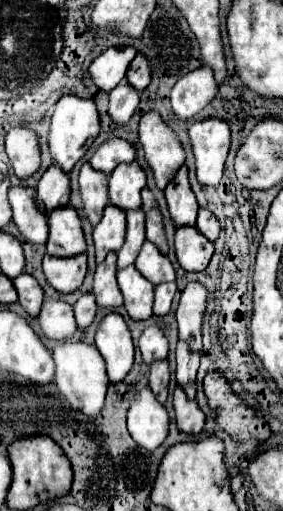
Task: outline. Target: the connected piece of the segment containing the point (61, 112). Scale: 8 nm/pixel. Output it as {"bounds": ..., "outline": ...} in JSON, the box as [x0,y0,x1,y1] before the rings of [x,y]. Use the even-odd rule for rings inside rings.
{"bounds":[49,95,101,173],"outline":[[[63,95],[57,105],[51,119],[51,131],[49,131],[49,149],[53,155],[53,163],[57,163],[65,173],[73,169],[73,165],[85,155],[81,147],[87,143],[87,139],[95,137],[101,131],[99,113],[93,99],[81,99],[77,95]]]}

